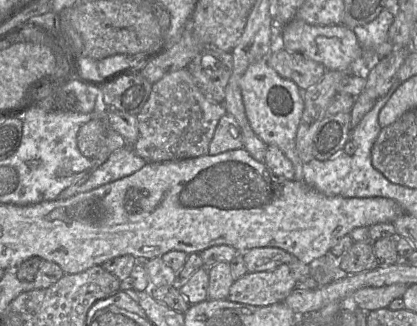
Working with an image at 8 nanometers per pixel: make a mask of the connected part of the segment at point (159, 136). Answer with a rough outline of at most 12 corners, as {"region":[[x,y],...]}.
{"region":[[186,68],[136,115],[146,162],[208,154],[222,103]]}

